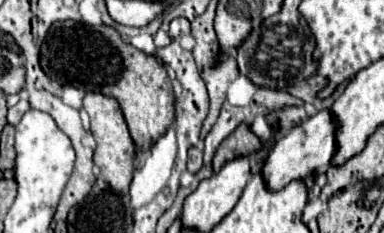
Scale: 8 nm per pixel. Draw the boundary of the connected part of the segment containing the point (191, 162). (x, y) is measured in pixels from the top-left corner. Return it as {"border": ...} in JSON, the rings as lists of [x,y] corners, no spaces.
{"border":[[[198,147],[188,149],[188,171],[196,173],[202,167],[202,151]]]}

